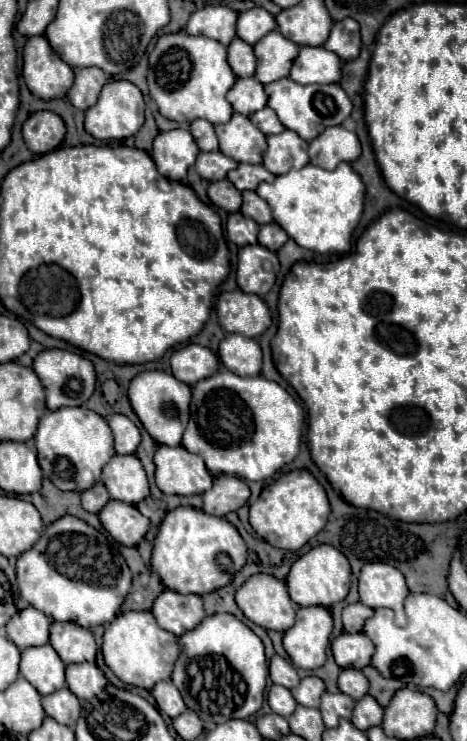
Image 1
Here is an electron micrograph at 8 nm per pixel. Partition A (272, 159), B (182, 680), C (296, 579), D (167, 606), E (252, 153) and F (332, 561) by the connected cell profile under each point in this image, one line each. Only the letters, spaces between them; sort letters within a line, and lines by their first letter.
A
B
C F
D
E

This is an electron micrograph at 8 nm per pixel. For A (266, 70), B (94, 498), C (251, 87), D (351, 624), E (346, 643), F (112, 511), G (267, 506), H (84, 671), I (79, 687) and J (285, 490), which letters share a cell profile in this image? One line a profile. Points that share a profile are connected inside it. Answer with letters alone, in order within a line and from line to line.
A
B
C
D
E
F
G J
H I

